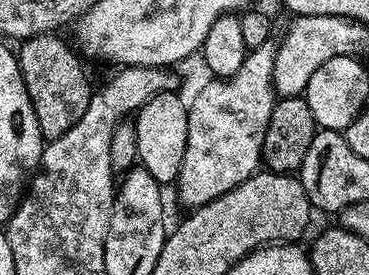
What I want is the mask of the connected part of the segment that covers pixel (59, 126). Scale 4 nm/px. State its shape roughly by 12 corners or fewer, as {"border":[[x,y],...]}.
{"border":[[51,33],[16,51],[40,133],[64,137],[92,94],[79,52]]}

